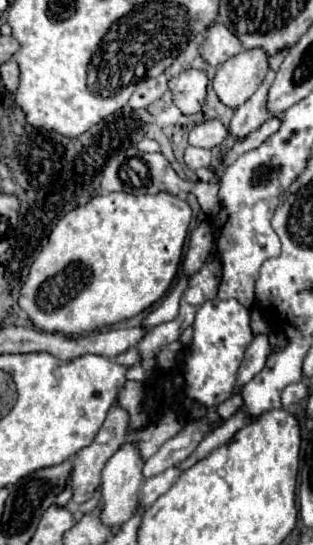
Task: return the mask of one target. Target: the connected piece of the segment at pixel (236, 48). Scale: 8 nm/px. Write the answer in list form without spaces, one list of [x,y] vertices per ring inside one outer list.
[[[216,23],[206,31],[206,39],[202,43],[200,55],[208,65],[218,67],[220,63],[228,61],[240,51],[242,51],[242,43],[226,29],[226,25]]]

